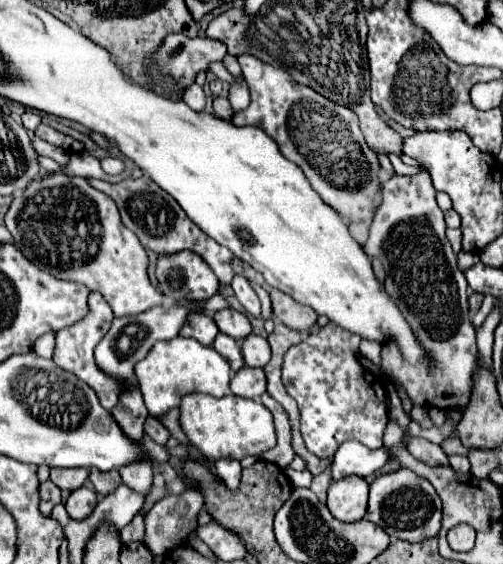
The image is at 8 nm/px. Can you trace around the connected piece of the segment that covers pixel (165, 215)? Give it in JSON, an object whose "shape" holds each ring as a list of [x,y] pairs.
{"shape":[[[142,175],[140,179],[126,179],[122,183],[108,183],[102,179],[88,179],[90,185],[102,193],[106,193],[110,199],[114,199],[114,203],[118,205],[122,223],[136,233],[136,237],[140,239],[140,243],[158,253],[158,255],[166,255],[166,253],[178,253],[178,251],[194,251],[198,253],[216,273],[220,283],[230,283],[234,273],[232,273],[232,253],[222,247],[220,243],[212,241],[208,235],[204,235],[204,231],[200,231],[200,227],[196,227],[196,223],[192,223],[188,219],[188,215],[184,215],[184,211],[180,211],[180,205],[172,199],[172,195],[168,195],[164,189],[160,189],[156,183],[152,183],[152,179],[148,179],[148,175]]]}

